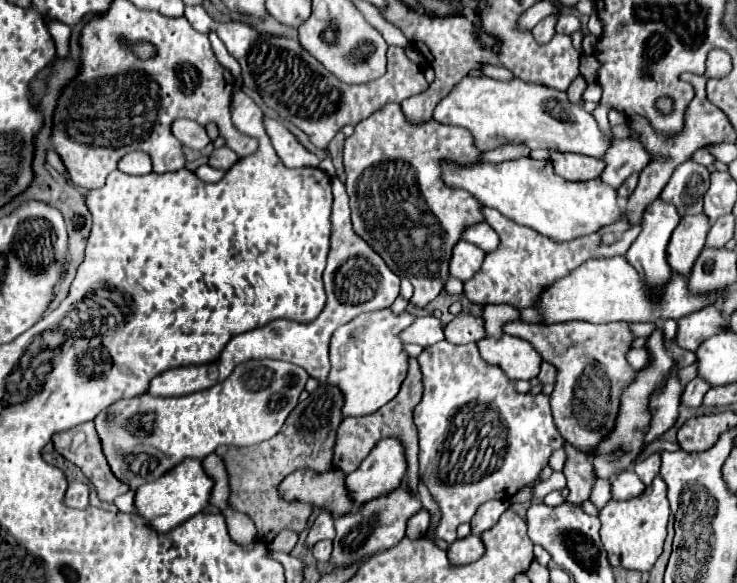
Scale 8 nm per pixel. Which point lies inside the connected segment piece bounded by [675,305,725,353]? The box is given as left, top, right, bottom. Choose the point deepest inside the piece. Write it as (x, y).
(692, 330)

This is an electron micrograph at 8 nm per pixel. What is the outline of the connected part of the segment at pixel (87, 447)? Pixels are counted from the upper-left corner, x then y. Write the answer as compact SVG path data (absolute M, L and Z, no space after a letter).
M87 421L87 423L81 423L73 429L67 429L67 431L61 431L61 433L55 433L53 435L53 445L57 449L57 453L61 453L67 461L75 463L83 475L93 483L97 495L101 501L113 501L115 497L123 495L129 491L129 485L121 483L109 469L107 461L105 461L105 455L101 451L101 441L97 439L97 431L95 431L95 423L93 421Z

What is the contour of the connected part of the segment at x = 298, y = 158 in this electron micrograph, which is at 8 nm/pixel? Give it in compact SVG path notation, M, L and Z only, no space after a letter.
M265 117L265 131L271 137L271 143L279 155L279 159L291 167L291 169L301 169L301 167L319 167L321 159L307 151L297 137L277 119Z

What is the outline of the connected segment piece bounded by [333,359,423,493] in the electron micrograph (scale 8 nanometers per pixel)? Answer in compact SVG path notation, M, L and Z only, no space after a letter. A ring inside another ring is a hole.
M409 359L409 373L401 385L401 391L389 405L383 405L373 417L345 417L343 423L339 425L337 431L337 443L335 443L335 457L333 457L333 467L341 469L343 473L351 473L359 467L359 463L369 455L369 451L377 445L379 439L385 437L397 437L405 445L409 469L405 475L405 485L415 493L417 491L417 455L419 455L419 445L417 445L417 427L413 423L413 409L421 401L423 385L421 385L421 369L417 359Z

